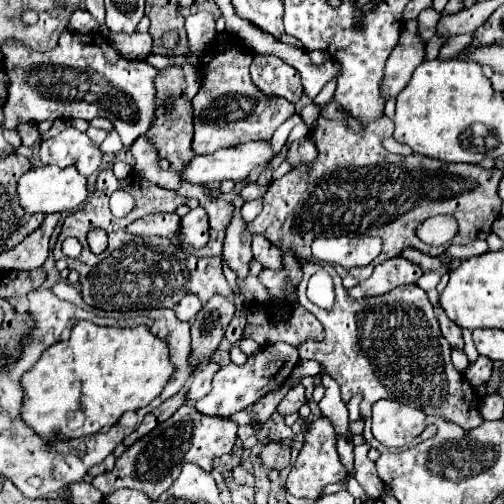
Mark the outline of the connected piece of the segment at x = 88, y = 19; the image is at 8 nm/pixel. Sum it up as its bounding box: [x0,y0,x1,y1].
[68,9,98,34]

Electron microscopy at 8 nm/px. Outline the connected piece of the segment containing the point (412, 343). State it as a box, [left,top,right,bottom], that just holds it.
[297,262,483,452]

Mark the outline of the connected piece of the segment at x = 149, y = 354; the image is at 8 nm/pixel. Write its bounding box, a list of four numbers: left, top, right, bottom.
[21,322,173,442]

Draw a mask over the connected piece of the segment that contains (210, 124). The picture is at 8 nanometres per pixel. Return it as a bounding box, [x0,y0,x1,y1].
[193,33,295,154]

